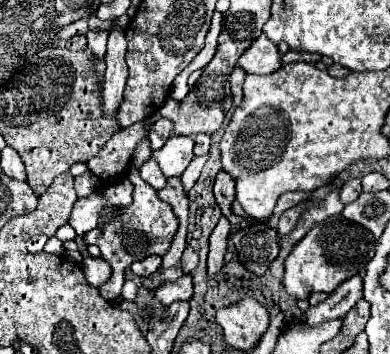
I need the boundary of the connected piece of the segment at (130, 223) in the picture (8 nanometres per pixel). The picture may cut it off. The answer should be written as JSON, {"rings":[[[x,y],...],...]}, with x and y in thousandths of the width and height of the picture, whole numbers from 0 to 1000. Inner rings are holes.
{"rings":[[[344,472],[333,477],[328,503],[344,523],[341,571],[331,582],[310,588],[310,599],[300,610],[290,610],[285,621],[274,621],[259,644],[238,644],[223,661],[213,661],[218,689],[254,695],[259,723],[290,757],[295,791],[305,791],[305,780],[315,780],[321,757],[336,751],[341,740],[367,734],[372,723],[387,723],[387,718],[418,723],[433,706],[438,678],[454,655],[454,610],[433,588],[433,576],[408,565],[408,554],[397,548],[397,531],[387,531],[377,514],[367,514],[356,483]]]}

